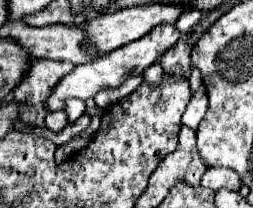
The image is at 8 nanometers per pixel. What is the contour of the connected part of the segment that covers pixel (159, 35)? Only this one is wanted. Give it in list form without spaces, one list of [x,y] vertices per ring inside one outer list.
[[[164,23],[164,25],[158,25],[156,29],[152,29],[152,33],[148,33],[148,37],[142,37],[140,41],[134,41],[132,45],[122,45],[120,49],[114,49],[108,55],[102,55],[88,63],[76,65],[74,71],[68,73],[66,77],[62,77],[58,81],[58,85],[52,89],[50,97],[46,99],[46,111],[52,113],[58,109],[66,109],[66,99],[88,101],[88,99],[96,97],[104,87],[110,87],[110,89],[120,87],[128,77],[142,75],[144,69],[148,69],[152,63],[156,63],[172,45],[176,45],[178,39],[180,39],[180,31],[170,23]]]

